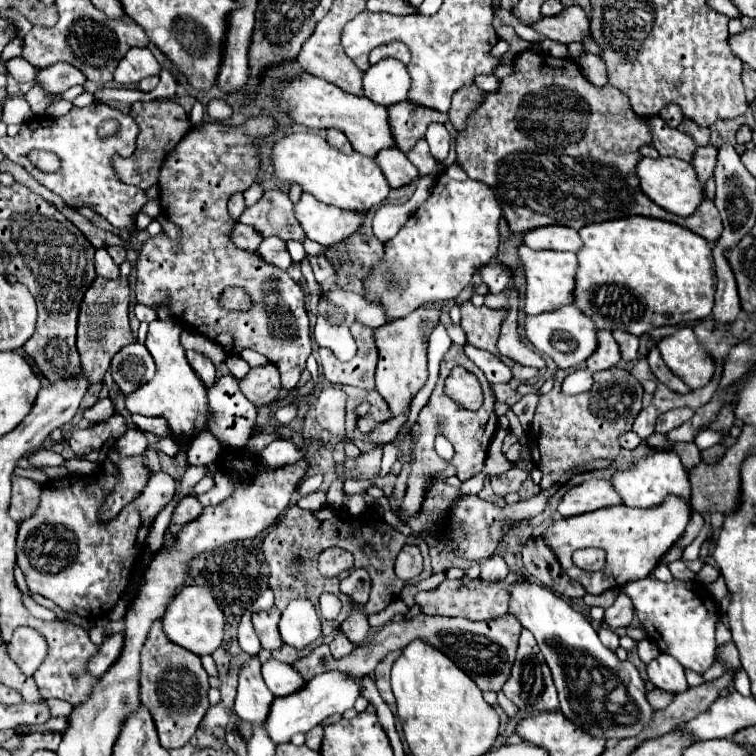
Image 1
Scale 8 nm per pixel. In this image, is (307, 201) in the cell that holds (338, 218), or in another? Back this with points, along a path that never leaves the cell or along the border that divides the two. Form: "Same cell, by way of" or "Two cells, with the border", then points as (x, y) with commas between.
Same cell, by way of (323, 212)

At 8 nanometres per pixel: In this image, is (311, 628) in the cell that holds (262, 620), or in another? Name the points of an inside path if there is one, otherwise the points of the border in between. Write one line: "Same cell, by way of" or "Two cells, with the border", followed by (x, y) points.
Two cells, with the border (282, 612), (278, 628), (279, 633), (281, 634), (281, 639), (283, 640), (284, 644)

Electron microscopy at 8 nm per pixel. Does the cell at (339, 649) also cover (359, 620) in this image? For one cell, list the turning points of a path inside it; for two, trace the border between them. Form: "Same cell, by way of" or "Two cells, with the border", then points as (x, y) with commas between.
Two cells, with the border (337, 631), (343, 632), (344, 636), (347, 636), (349, 638), (349, 641), (351, 641), (351, 643), (353, 643), (353, 645), (356, 646)

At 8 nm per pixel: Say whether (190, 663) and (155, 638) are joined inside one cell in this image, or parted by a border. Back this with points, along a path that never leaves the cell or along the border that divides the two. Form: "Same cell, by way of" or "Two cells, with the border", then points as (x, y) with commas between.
Same cell, by way of (170, 655)

